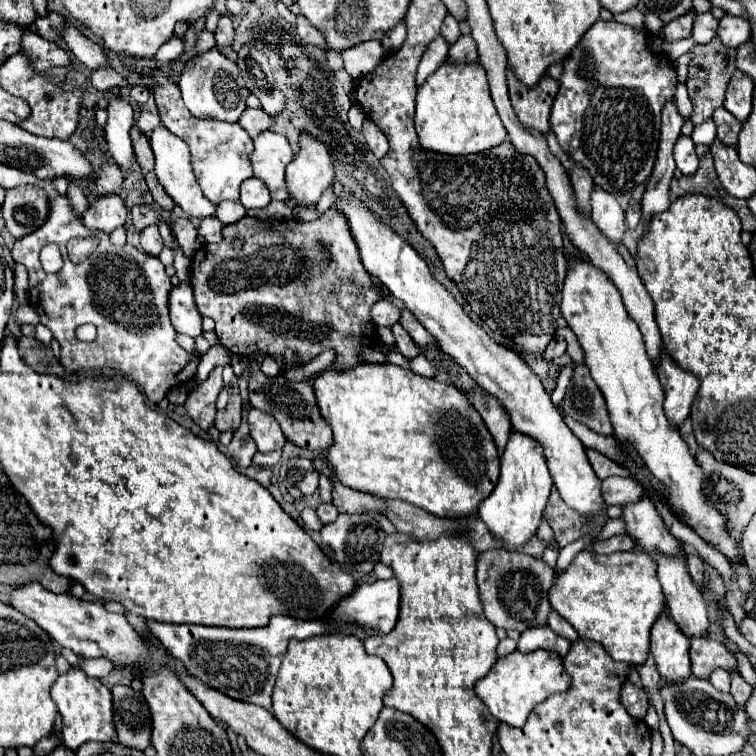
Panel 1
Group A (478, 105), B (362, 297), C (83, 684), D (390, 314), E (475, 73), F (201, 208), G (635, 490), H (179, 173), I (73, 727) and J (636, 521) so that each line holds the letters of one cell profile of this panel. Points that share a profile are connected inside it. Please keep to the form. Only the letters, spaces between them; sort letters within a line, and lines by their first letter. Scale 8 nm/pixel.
A E
B
C I
D
F H
G
J

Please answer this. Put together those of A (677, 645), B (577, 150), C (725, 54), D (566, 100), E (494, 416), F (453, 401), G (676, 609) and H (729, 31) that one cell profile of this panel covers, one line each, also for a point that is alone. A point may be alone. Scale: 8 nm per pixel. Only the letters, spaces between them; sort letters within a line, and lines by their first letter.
A
B D
C
E
F
G
H

